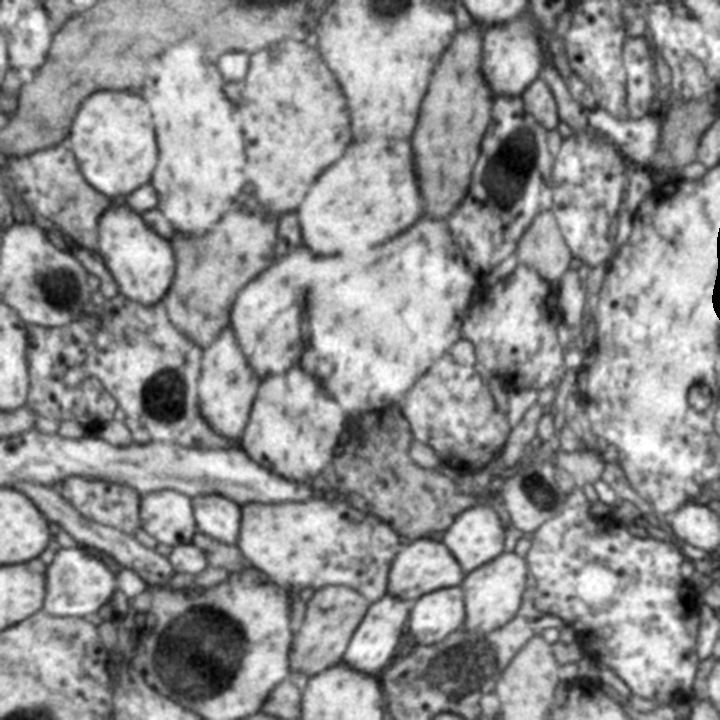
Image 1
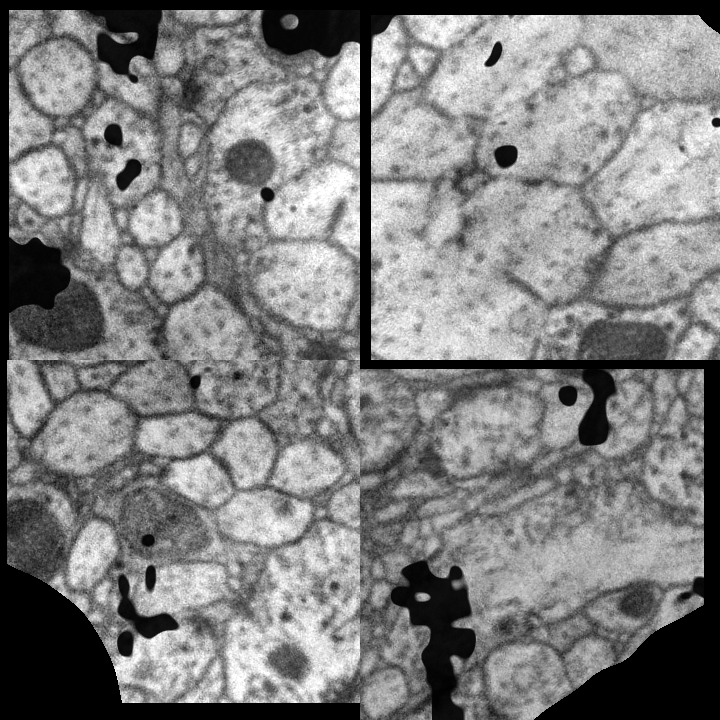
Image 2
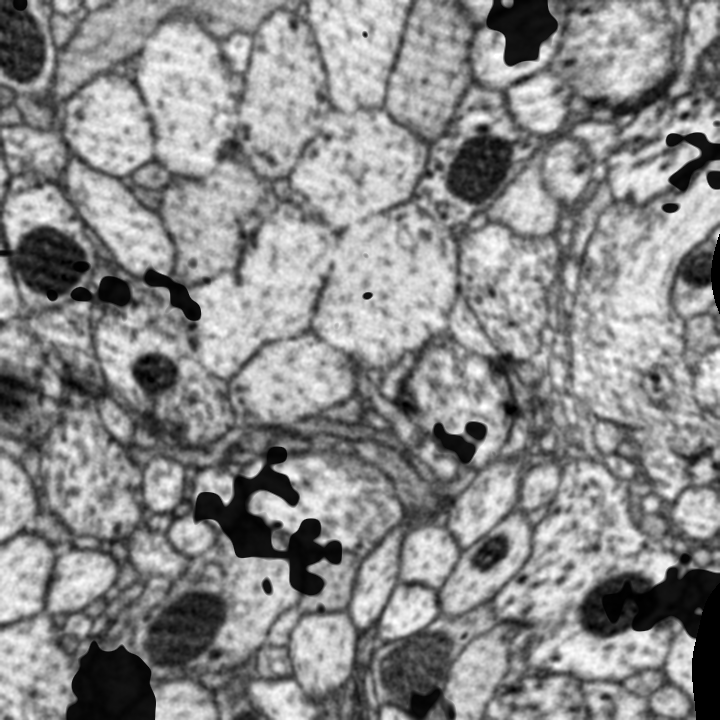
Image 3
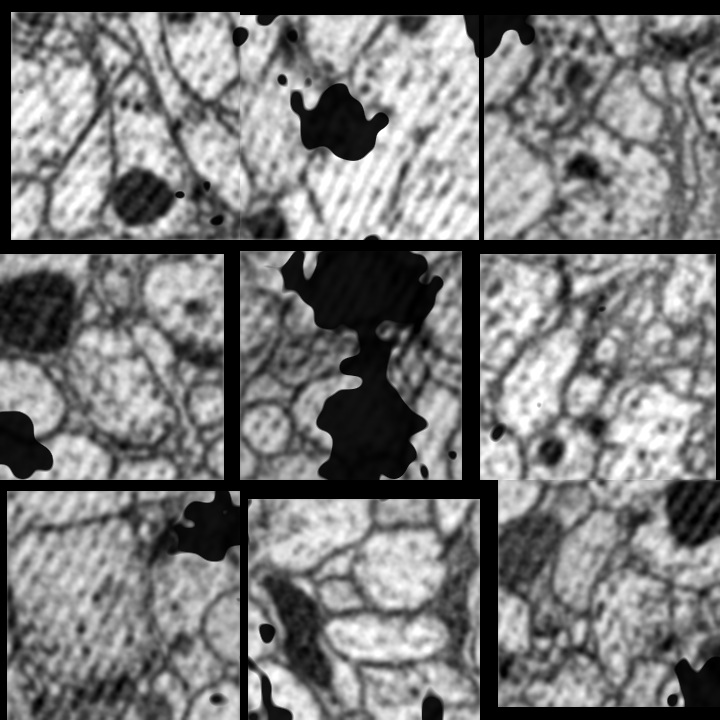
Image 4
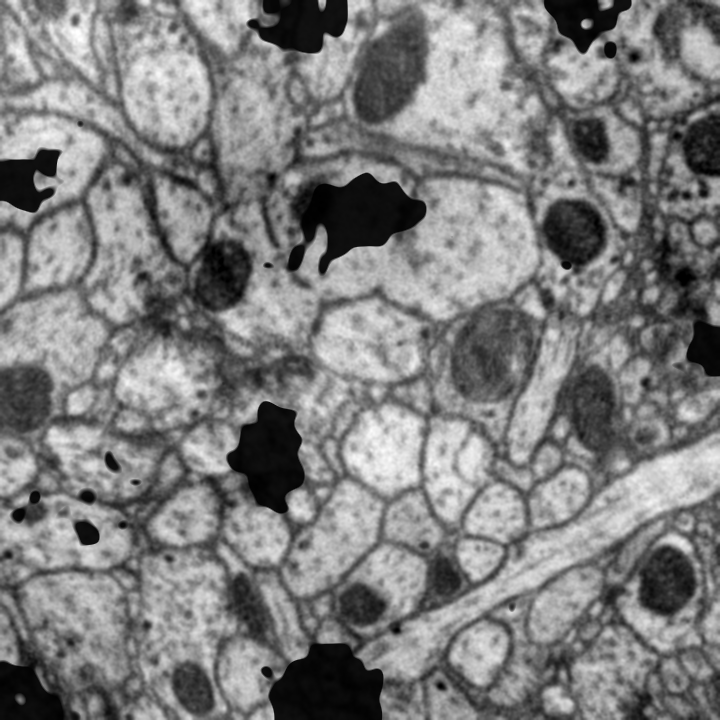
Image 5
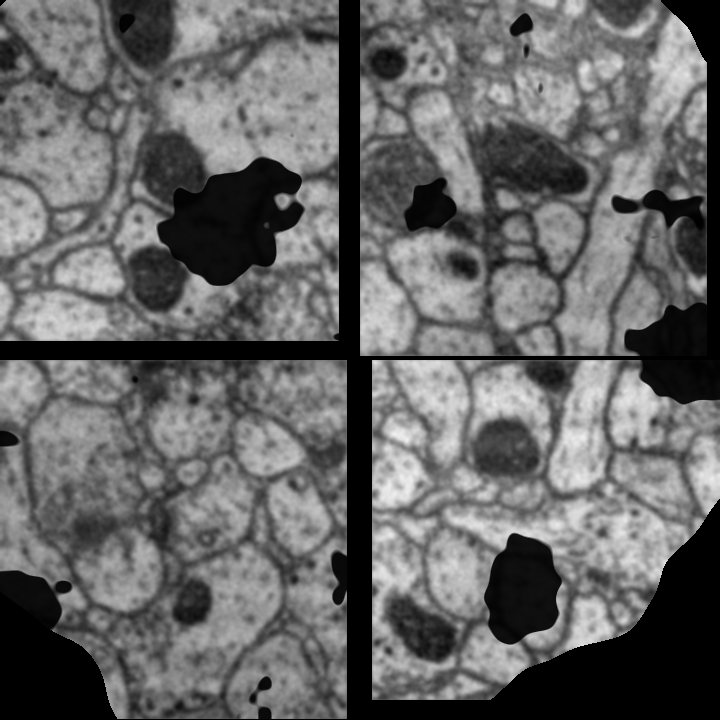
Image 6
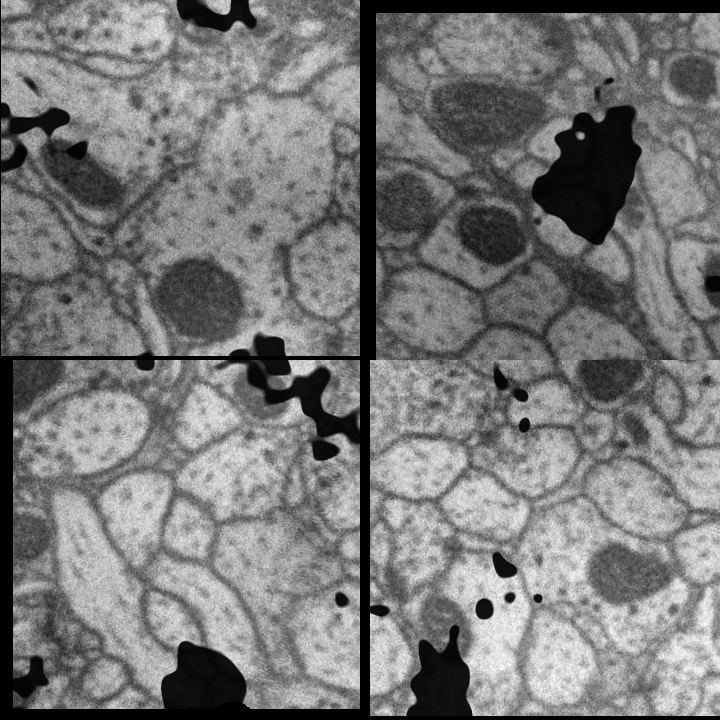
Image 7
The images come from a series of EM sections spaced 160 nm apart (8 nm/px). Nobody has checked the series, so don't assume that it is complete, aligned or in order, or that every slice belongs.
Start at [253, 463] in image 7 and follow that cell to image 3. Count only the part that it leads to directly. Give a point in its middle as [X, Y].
[52, 257]

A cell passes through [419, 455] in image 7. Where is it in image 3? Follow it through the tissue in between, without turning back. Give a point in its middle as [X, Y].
[163, 483]

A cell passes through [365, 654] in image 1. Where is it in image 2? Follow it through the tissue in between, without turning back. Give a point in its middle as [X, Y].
[184, 436]

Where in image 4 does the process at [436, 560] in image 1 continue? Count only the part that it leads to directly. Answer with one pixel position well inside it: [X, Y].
[494, 461]

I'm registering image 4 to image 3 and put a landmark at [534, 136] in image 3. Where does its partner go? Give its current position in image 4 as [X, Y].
[613, 55]

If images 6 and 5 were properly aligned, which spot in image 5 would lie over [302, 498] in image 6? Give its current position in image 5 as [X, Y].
[217, 497]

